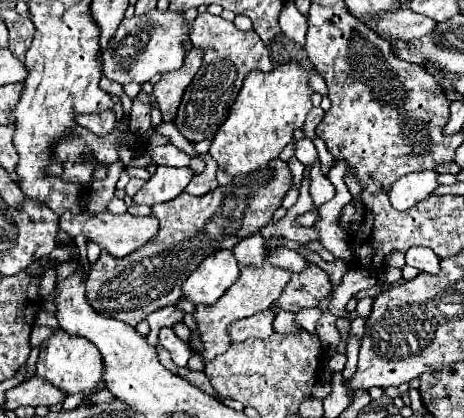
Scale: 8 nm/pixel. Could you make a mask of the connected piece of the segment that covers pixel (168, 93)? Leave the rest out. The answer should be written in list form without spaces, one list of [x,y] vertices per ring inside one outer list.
[[[192,48],[186,54],[184,66],[180,70],[162,74],[160,82],[154,84],[154,96],[160,104],[160,112],[162,112],[164,122],[170,122],[170,120],[176,118],[176,110],[180,106],[182,94],[188,88],[188,84],[192,82],[192,78],[198,72],[200,64],[202,64],[202,50]]]

